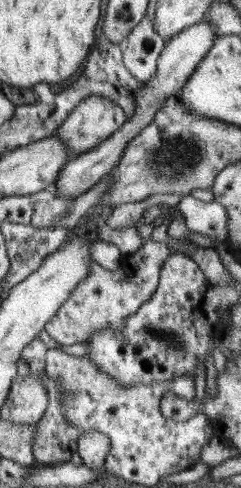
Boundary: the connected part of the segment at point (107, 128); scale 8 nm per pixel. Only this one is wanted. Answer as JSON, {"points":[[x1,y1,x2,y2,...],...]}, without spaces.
{"points":[[90,95,82,99,76,108,69,114,59,126,55,137,60,137,66,144,71,158,84,154,110,138,128,119,124,109,113,100,100,95]]}

